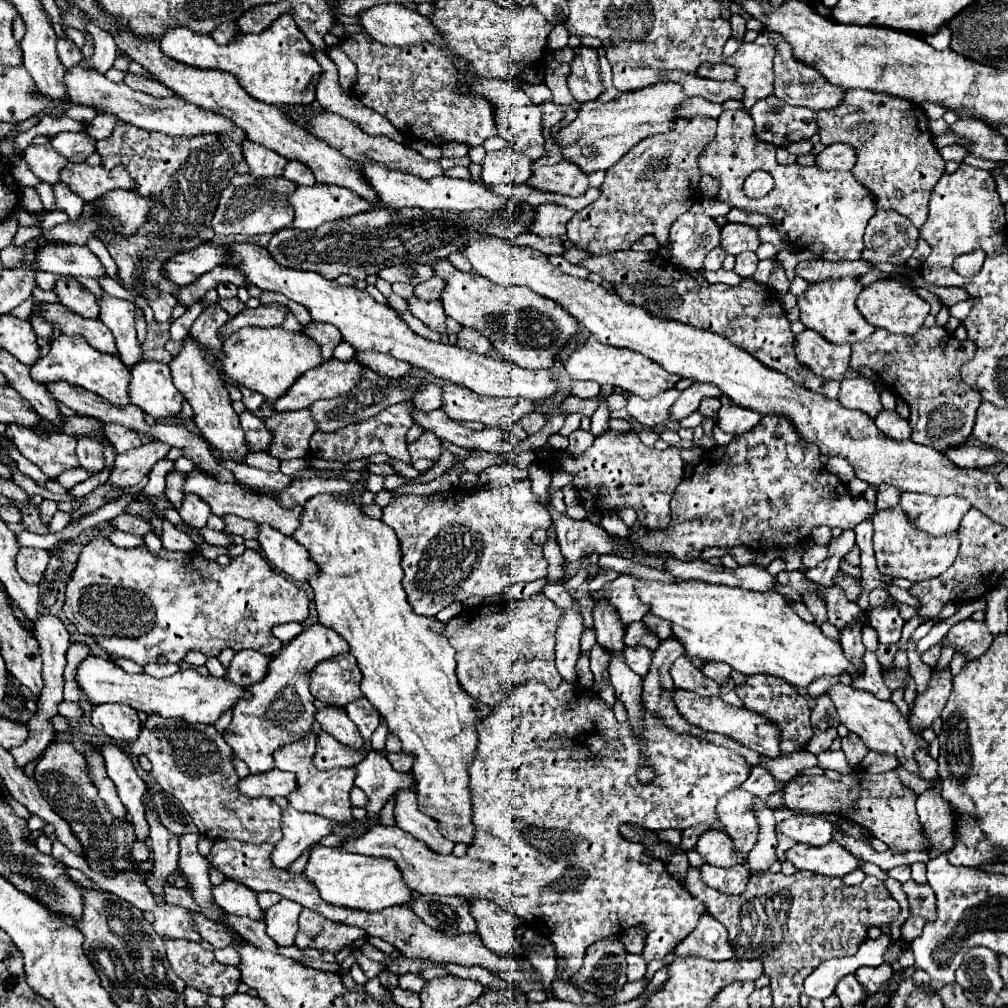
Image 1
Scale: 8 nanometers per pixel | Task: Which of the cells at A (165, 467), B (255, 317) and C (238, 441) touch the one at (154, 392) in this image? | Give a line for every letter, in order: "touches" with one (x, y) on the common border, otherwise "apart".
A: apart
B: apart
C: touches (174, 384)

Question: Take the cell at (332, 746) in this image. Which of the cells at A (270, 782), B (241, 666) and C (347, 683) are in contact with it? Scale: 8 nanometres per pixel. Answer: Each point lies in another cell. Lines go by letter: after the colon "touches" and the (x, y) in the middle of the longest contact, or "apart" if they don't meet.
A: apart
B: apart
C: apart

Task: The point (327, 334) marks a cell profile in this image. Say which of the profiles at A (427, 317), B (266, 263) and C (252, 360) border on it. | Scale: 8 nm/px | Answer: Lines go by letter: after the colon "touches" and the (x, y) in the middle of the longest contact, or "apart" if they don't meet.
A: apart
B: touches (330, 325)
C: touches (317, 342)

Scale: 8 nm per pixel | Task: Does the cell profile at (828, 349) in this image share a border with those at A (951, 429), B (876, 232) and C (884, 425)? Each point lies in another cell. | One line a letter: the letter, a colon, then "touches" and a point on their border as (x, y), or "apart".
A: touches (850, 356)
B: apart
C: apart

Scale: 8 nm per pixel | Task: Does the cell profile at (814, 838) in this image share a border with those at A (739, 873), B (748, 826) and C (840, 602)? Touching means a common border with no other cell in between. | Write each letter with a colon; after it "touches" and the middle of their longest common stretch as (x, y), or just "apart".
A: apart
B: apart
C: apart

